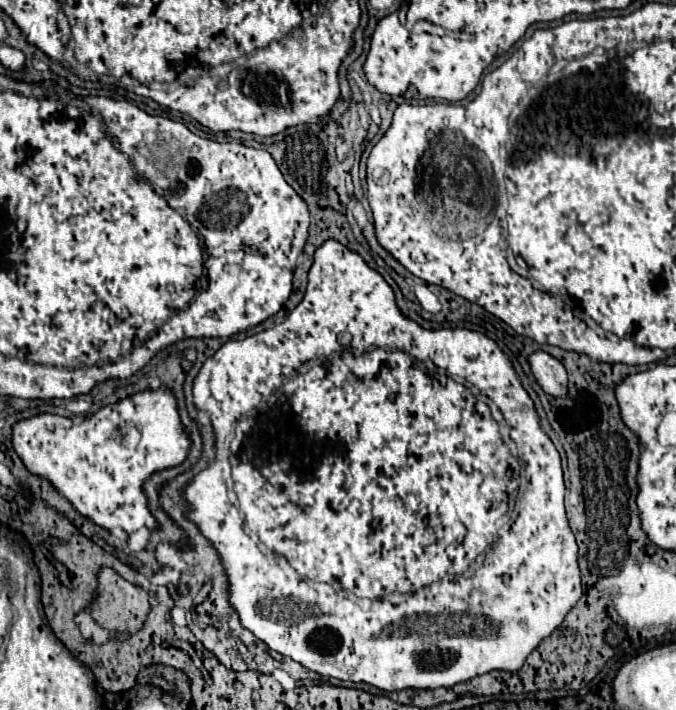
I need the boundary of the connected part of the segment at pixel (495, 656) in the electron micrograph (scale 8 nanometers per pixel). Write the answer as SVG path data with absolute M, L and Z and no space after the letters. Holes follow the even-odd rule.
M326 240L326 242L316 250L316 254L314 254L314 264L312 264L312 268L310 268L310 272L308 272L308 288L306 288L304 300L284 318L284 322L276 324L276 326L270 328L270 330L258 332L258 334L254 334L254 336L248 336L248 338L244 338L244 340L228 340L212 358L208 358L208 360L204 362L202 370L198 372L198 376L196 376L196 380L194 380L194 390L192 390L192 392L194 392L194 404L196 404L196 408L198 408L198 410L208 410L208 412L210 412L210 420L212 420L212 426L214 426L214 430L216 430L216 457L214 464L210 464L210 468L206 468L204 472L196 474L194 482L190 482L190 484L186 486L186 490L184 490L184 498L186 498L186 500L190 502L190 506L192 506L190 518L198 524L200 532L214 544L214 548L218 550L218 554L220 554L220 558L222 558L222 564L224 564L224 570L226 570L228 582L230 582L230 604L232 604L232 606L236 608L236 612L240 614L242 626L248 628L254 636L258 636L262 642L266 642L272 650L280 652L282 656L290 656L292 660L300 662L300 664L306 666L308 670L318 672L318 674L322 674L322 676L338 678L338 680L368 682L368 684L372 684L372 686L376 686L376 688L380 688L380 690L386 690L386 692L394 692L394 690L402 690L402 688L438 688L438 686L454 686L454 684L466 682L466 680L470 680L470 678L474 678L474 676L486 674L486 672L490 672L490 670L508 670L508 672L516 672L516 670L524 664L524 660L528 658L528 654L530 654L544 638L548 638L548 636L552 634L552 630L556 630L556 628L562 624L562 620L564 620L564 616L568 614L568 610L570 610L570 608L578 602L578 598L582 596L580 570L578 570L578 558L576 558L576 556L578 556L578 546L576 546L574 534L572 534L570 528L568 528L566 514L564 514L564 478L562 478L562 468L560 468L560 454L558 454L558 450L554 448L554 444L550 442L550 438L544 434L544 430L540 428L540 420L538 420L538 414L536 414L536 410L534 410L534 402L530 400L530 396L528 396L526 390L522 388L522 384L520 384L520 380L518 380L514 368L510 366L510 360L506 358L506 354L496 346L496 342L492 342L490 338L486 338L486 336L480 334L480 332L470 332L470 330L464 330L464 328L458 328L458 330L446 330L446 328L444 328L444 330L434 330L434 332L432 332L432 330L424 330L424 328L420 328L416 322L404 318L404 316L400 314L398 306L396 306L394 292L392 292L392 288L386 284L386 280L384 280L376 270L372 270L356 252L348 250L348 248L342 246L340 242L336 242L336 240ZM344 332L352 334L352 336L350 336L350 344L340 344L340 342L338 342L338 336L344 334ZM470 386L476 386L476 388L480 390L482 396L490 398L490 400L500 408L500 412L502 412L502 416L504 416L504 420L506 420L506 426L510 428L510 434L508 434L508 436L510 436L510 440L516 444L518 460L522 460L526 466L532 466L532 478L530 478L530 482L528 482L528 486L526 486L526 490L524 490L524 494L522 494L520 498L518 498L518 482L514 480L514 474L520 470L520 464L518 464L516 458L512 458L508 446L504 444L504 440L502 440L502 436L500 436L500 426L498 426L498 422L492 420L488 406L472 396ZM262 400L272 400L272 404L268 404L268 410L262 414L264 418L260 418L262 424L260 424L258 436L254 436L254 438L256 438L256 440L254 440L254 452L248 452L248 464L250 464L250 466L256 466L256 486L252 486L252 490L248 488L248 492L244 494L244 496L246 496L246 504L240 506L240 510L242 510L244 516L246 516L246 524L248 524L254 532L258 532L258 538L260 538L262 544L266 546L264 550L258 548L258 546L254 544L254 540L244 532L244 516L242 516L242 512L238 512L238 508L234 508L234 504L230 502L228 490L226 490L226 478L224 478L224 474L222 474L223 466L230 466L229 458L231 458L232 455L229 447L230 443L235 438L234 424L236 424L242 416L246 416L250 410L254 410L254 404L258 406ZM484 550L486 550L484 560L482 560L480 568L472 572L470 578L464 578L464 576L462 576L462 580L452 580L456 574L464 572L464 570L470 566L470 562L474 562L476 556L478 556L480 552L484 552ZM394 592L408 594L408 596L406 596L404 600L394 602L394 600L390 600L390 598L392 598L390 594L394 594Z

